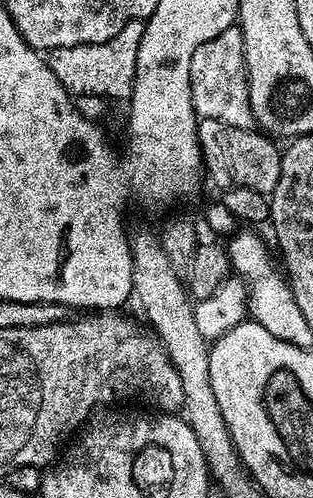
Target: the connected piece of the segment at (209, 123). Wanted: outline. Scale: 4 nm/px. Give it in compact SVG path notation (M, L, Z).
M203 119L197 124L203 170L220 186L245 187L270 193L278 185L281 148L267 134L256 129L232 128L216 120Z

